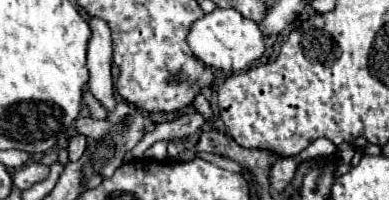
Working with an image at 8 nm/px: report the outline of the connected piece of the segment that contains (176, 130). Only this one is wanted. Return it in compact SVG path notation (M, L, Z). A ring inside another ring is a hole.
M188 113L188 115L180 115L168 123L160 123L152 133L144 133L144 137L140 139L140 143L136 143L134 149L128 151L128 155L124 155L124 163L136 161L144 157L144 151L156 143L156 141L180 141L186 139L188 135L194 135L202 125L204 125L204 117L200 113Z

